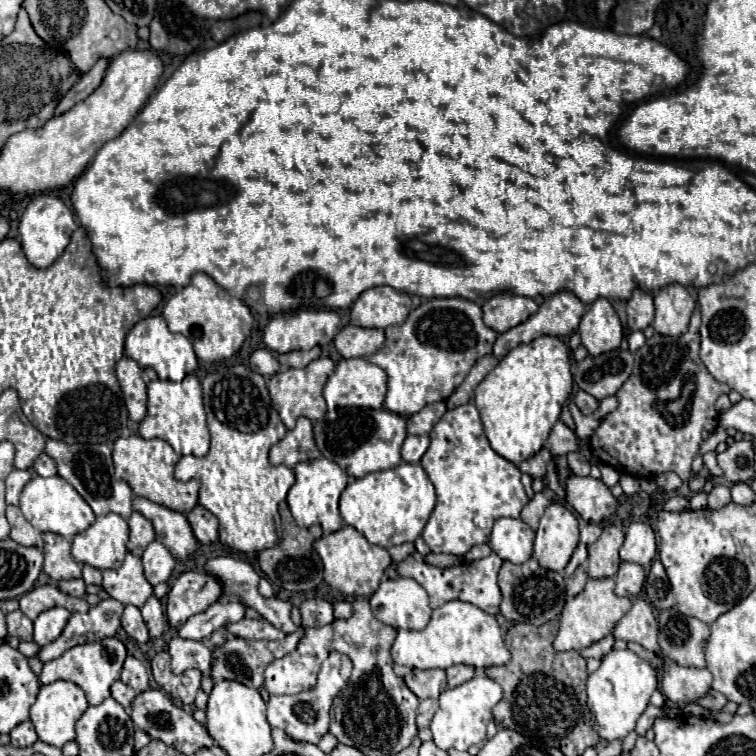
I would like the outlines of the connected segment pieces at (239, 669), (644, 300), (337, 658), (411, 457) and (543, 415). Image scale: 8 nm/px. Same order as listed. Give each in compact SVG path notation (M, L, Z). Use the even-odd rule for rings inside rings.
M300 632L286 636L282 642L278 640L244 640L244 638L228 638L222 646L212 650L212 668L210 668L210 678L212 680L234 680L240 684L246 684L250 688L262 688L264 686L264 668L280 658L286 656L296 648L300 642Z
M634 290L632 298L626 304L626 310L628 310L628 328L632 332L636 332L636 330L644 332L654 320L652 294L644 292L644 290Z
M330 652L330 656L322 664L322 670L318 674L318 684L314 690L290 694L290 696L270 696L270 700L268 700L268 722L270 722L270 726L284 730L294 740L318 744L318 740L324 734L328 734L332 700L348 684L350 674L352 674L352 660L348 660L348 656L344 656L340 652Z
M406 436L404 446L402 446L402 458L404 462L420 462L424 452L430 446L430 438L424 436Z
M540 336L504 356L475 388L473 401L494 452L512 464L520 464L540 452L570 394L572 374L566 342L556 336Z

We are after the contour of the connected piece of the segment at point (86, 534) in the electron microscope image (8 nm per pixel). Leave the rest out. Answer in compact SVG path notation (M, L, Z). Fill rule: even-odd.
M118 514L98 516L92 526L76 534L72 558L78 564L90 564L100 570L120 568L126 556L128 522Z

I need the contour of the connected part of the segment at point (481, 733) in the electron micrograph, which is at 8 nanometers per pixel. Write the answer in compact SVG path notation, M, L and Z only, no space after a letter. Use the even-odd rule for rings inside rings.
M478 674L472 680L456 686L456 688L446 688L440 694L440 708L436 710L436 714L432 718L432 724L430 724L434 744L440 750L450 750L450 748L468 750L472 744L482 744L486 740L486 724L492 720L492 708L500 702L500 698L502 698L502 688L494 680L490 680L486 674Z

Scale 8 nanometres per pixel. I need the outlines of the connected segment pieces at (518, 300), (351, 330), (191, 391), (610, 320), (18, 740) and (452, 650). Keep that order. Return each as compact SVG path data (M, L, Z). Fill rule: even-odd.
M496 294L484 302L484 324L496 332L506 332L508 328L518 326L528 320L538 310L538 304L532 298L518 294Z
M344 326L336 334L336 348L344 358L368 358L384 348L386 334L376 328L360 328L360 326Z
M196 376L186 378L186 390L180 382L172 380L152 380L148 384L148 412L138 424L138 434L142 438L166 440L178 454L206 456L210 446L210 436L206 428L206 414L202 404L202 386Z
M598 298L590 304L588 312L582 316L578 326L582 346L592 354L600 356L610 350L618 350L622 342L622 324L612 308L610 300Z
M22 722L10 732L10 740L12 740L12 746L24 748L24 746L32 746L38 740L38 734L30 722Z
M452 600L432 612L432 620L420 632L398 630L392 644L392 658L396 664L430 670L430 668L450 668L454 664L474 666L476 670L486 670L490 666L504 666L510 662L510 652L504 644L504 632L498 620L474 604Z

